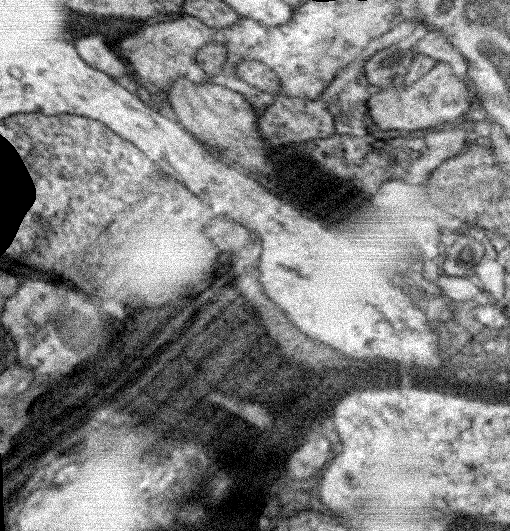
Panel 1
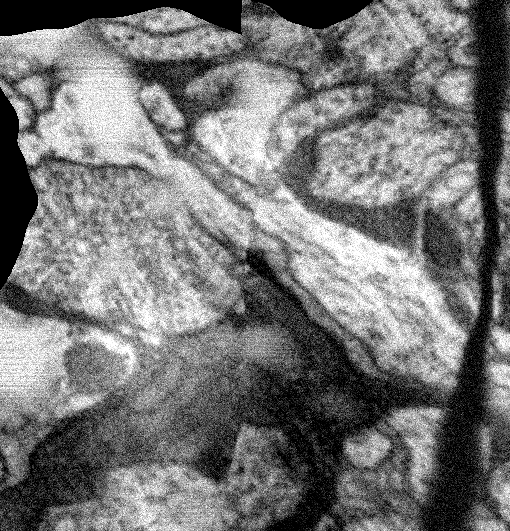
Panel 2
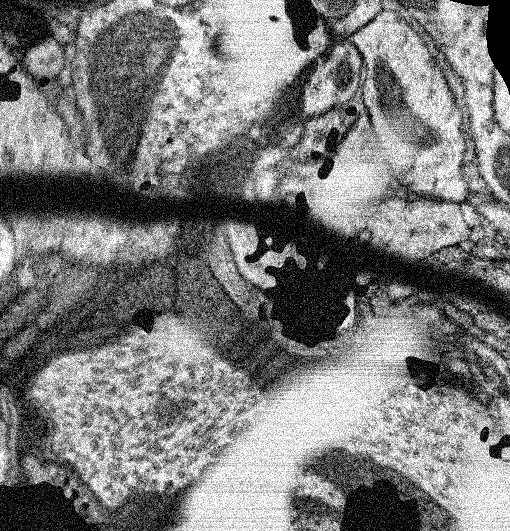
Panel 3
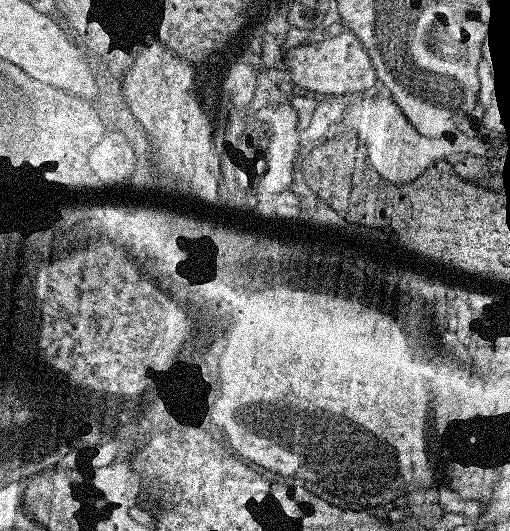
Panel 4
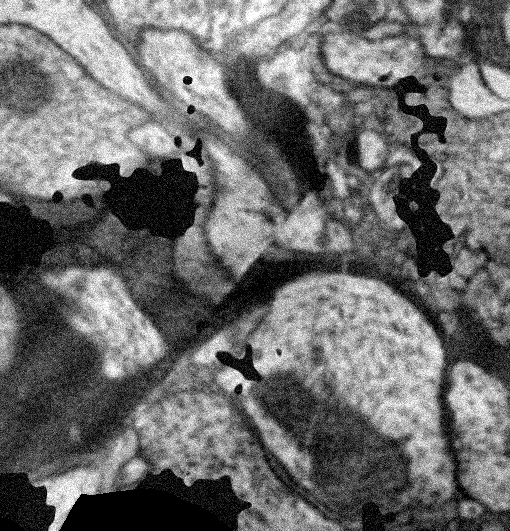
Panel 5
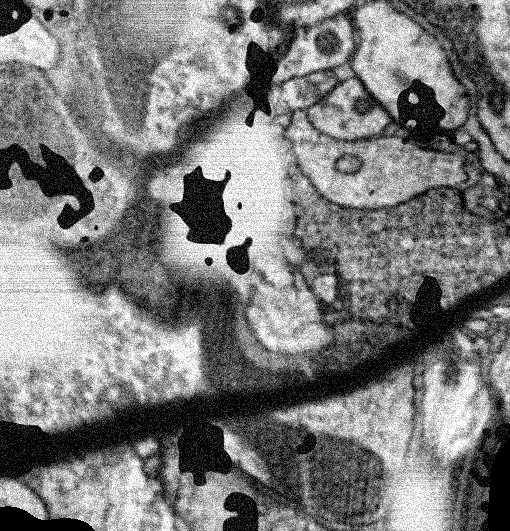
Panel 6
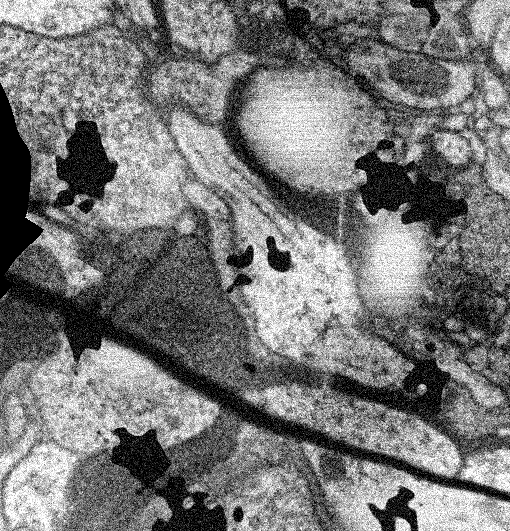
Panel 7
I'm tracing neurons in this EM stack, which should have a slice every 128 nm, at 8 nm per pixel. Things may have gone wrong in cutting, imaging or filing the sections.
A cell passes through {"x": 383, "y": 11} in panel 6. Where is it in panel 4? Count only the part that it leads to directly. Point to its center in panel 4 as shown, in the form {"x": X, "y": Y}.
{"x": 426, "y": 28}

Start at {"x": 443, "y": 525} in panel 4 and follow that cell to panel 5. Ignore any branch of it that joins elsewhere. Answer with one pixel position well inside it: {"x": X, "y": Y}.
{"x": 470, "y": 511}

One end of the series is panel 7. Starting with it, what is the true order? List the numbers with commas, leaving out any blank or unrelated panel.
7, 2, 1, 5, 4, 3, 6

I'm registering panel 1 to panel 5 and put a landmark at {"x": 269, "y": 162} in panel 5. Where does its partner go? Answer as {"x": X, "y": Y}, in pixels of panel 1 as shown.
{"x": 325, "y": 215}

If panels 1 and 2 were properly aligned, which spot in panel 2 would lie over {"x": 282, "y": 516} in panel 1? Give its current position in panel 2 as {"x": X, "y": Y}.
{"x": 338, "y": 511}

